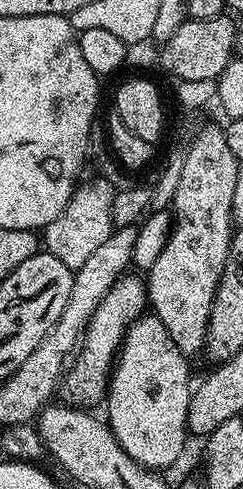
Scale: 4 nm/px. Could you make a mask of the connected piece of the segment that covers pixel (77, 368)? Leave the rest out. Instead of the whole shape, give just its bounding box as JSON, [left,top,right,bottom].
[59,273,147,409]

